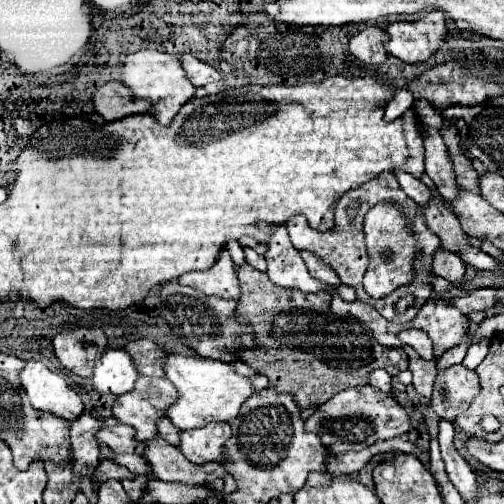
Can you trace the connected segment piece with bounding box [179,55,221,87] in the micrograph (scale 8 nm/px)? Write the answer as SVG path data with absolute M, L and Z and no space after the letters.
M179 55L179 59L183 63L183 69L185 69L187 77L191 77L191 81L197 87L205 87L205 85L221 81L221 73L215 67L203 63L199 59L195 59L193 55Z

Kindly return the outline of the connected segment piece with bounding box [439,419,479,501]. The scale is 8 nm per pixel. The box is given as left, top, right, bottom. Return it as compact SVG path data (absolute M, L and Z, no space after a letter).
M447 419L439 421L439 447L449 481L455 485L455 489L461 493L465 501L471 501L479 485L475 481L475 473L469 467L469 463L453 447L453 423Z

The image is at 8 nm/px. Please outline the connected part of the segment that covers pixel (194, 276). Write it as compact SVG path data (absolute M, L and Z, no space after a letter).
M223 249L221 257L213 265L213 269L187 273L179 279L179 283L189 285L197 291L203 291L205 295L215 295L215 297L219 295L219 297L225 297L225 299L239 299L241 297L235 263L229 257L227 249Z

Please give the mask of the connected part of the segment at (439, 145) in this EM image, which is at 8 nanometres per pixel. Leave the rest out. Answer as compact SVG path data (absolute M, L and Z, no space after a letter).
M423 127L423 139L425 139L427 175L433 179L433 183L437 185L437 191L441 193L441 197L445 197L445 201L455 201L459 195L459 185L455 181L453 163L441 133L433 127Z

